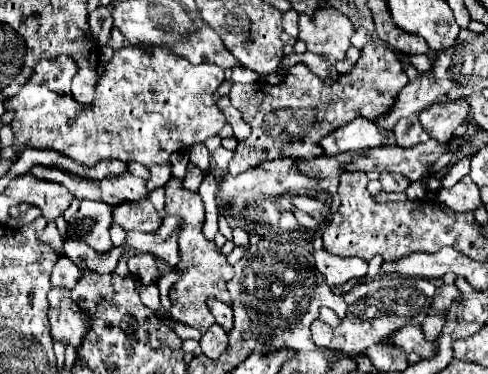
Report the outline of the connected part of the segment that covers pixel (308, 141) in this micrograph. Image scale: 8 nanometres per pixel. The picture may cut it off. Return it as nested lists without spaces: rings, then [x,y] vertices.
[[[370,40],[362,48],[362,54],[360,54],[358,62],[354,64],[354,68],[348,74],[342,74],[332,86],[326,86],[306,64],[292,66],[286,74],[286,80],[280,86],[270,86],[266,82],[232,84],[228,98],[230,98],[232,106],[240,110],[244,122],[250,124],[252,134],[244,142],[238,144],[236,154],[230,160],[230,174],[236,176],[238,172],[256,168],[258,164],[262,164],[262,160],[274,160],[278,156],[294,156],[294,158],[304,158],[304,160],[312,160],[314,156],[320,156],[322,150],[318,148],[318,140],[322,140],[322,136],[328,136],[334,128],[354,120],[356,116],[374,120],[376,116],[386,112],[386,108],[390,108],[390,104],[394,104],[394,96],[406,86],[406,82],[408,82],[408,76],[400,64],[396,52],[386,48],[380,42]]]

